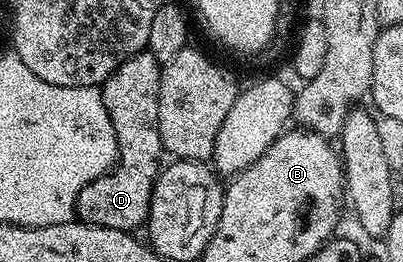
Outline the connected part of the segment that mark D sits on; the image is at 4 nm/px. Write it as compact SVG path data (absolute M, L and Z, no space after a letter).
M144 51L133 55L109 79L101 86L105 111L109 111L109 119L115 128L115 136L119 139L119 155L117 164L111 172L103 174L95 181L90 181L77 195L75 200L75 217L90 225L101 227L113 227L114 229L126 229L135 231L146 222L149 215L149 203L151 202L151 189L155 185L155 179L159 175L161 162L165 157L165 150L159 134L159 120L157 119L157 107L159 106L159 70L161 63L150 51Z

